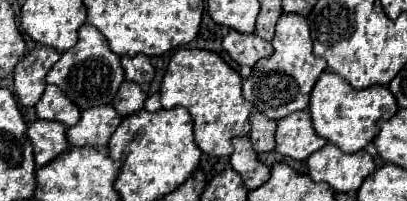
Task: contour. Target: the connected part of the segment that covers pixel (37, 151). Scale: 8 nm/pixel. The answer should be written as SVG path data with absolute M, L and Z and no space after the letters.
M34 120L28 124L28 140L32 142L34 148L34 158L36 166L44 166L50 160L54 160L58 154L68 150L68 140L66 140L66 126L56 124L54 120Z

